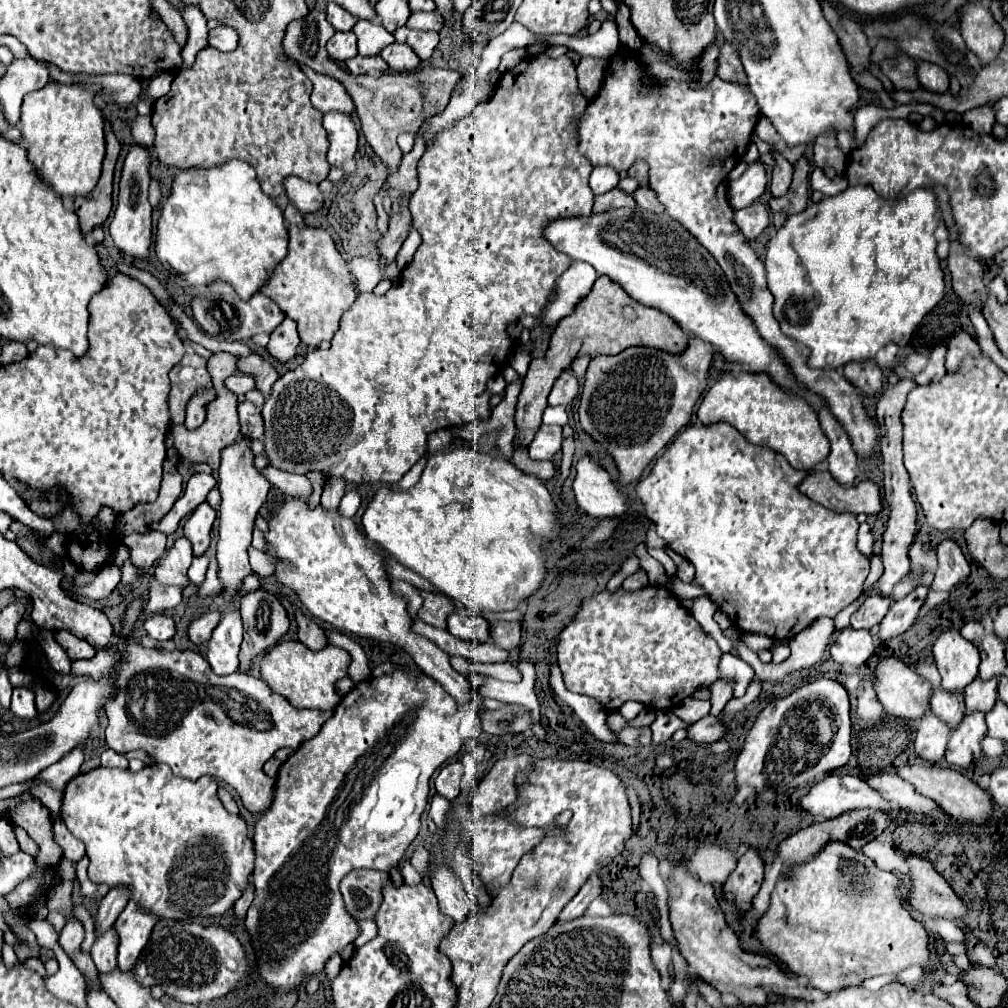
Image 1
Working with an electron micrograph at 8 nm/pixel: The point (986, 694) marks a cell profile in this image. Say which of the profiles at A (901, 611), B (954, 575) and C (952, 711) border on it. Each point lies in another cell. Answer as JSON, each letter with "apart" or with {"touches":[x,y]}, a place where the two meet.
{"A":"apart","B":"apart","C":{"touches":[964,702]}}

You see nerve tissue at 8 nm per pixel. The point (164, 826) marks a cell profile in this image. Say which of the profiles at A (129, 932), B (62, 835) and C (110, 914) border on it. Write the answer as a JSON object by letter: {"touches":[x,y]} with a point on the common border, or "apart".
{"A":{"touches":[146,909]},"B":{"touches":[73,835]},"C":{"touches":[124,887]}}

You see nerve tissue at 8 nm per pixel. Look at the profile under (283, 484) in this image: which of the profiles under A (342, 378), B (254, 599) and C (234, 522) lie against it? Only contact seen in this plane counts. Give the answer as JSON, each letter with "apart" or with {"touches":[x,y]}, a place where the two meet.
{"A":{"touches":[286,470]},"B":"apart","C":{"touches":[265,477]}}

